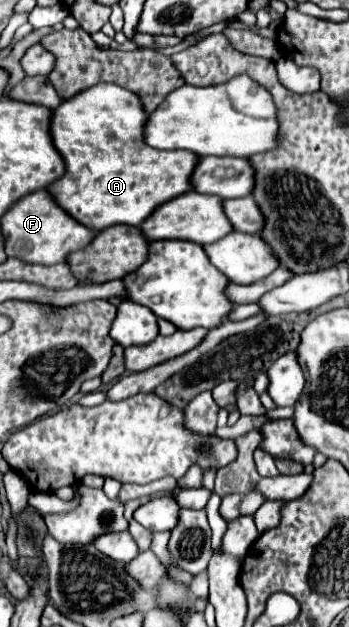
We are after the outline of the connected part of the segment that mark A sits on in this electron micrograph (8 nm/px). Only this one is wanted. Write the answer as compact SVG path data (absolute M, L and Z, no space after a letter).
M93 85L77 93L75 97L63 101L53 109L51 117L51 139L57 151L65 161L65 175L53 185L47 187L57 205L67 211L75 221L83 223L91 231L101 231L105 227L123 223L123 225L141 225L145 217L149 217L159 205L165 201L189 191L189 173L193 165L197 165L199 157L193 153L181 151L159 151L143 143L143 127L147 121L147 113L141 109L141 103L133 93L117 87L117 85Z

